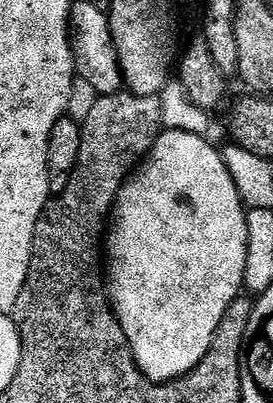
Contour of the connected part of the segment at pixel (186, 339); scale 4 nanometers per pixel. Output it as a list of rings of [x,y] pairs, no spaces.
[[[169,129],[160,133],[139,168],[120,187],[115,207],[111,210],[109,228],[105,233],[105,281],[107,284],[105,292],[120,327],[125,331],[135,362],[139,364],[140,371],[151,381],[160,383],[176,381],[178,377],[184,377],[186,373],[193,371],[193,367],[197,367],[197,363],[205,359],[213,343],[217,323],[221,323],[221,315],[225,315],[227,308],[234,303],[236,297],[240,296],[244,288],[246,244],[249,242],[246,227],[247,214],[243,200],[239,197],[239,192],[233,183],[233,177],[229,175],[225,167],[222,152],[218,148],[214,149],[209,142],[207,137],[194,137],[185,131]]]

